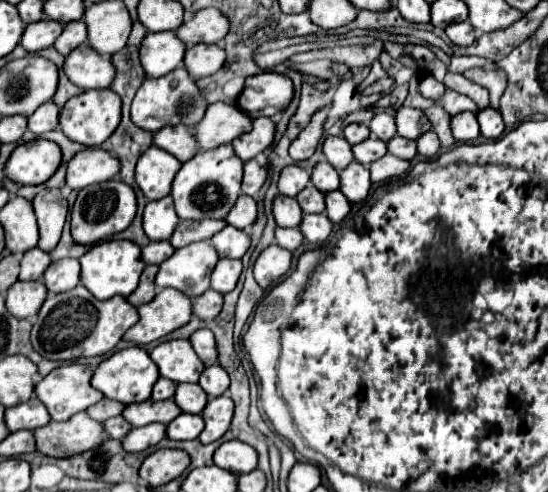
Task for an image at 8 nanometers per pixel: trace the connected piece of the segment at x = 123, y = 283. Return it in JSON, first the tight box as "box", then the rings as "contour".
{"box":[81,241,145,299],"contour":[[[103,241],[97,243],[85,253],[81,259],[81,283],[97,297],[97,299],[109,299],[115,295],[131,295],[133,289],[137,289],[139,275],[145,269],[145,261],[141,257],[141,247],[133,241]]]}

